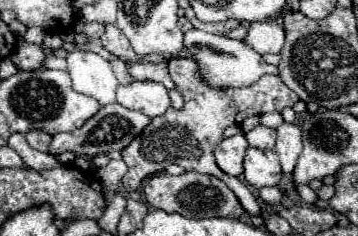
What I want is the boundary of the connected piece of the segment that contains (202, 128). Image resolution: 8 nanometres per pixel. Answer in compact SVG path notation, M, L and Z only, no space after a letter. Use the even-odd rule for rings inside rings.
M178 58L170 62L170 76L176 84L176 90L182 92L184 98L184 106L180 110L168 108L162 116L154 118L144 130L142 134L138 134L130 146L126 146L122 150L122 158L128 164L128 172L122 178L122 184L128 192L134 192L140 188L142 180L164 172L166 166L170 164L178 164L184 170L192 170L192 172L202 172L202 174L210 174L216 176L220 180L224 180L230 190L236 194L236 198L240 200L240 204L244 206L244 210L251 216L258 216L261 208L254 198L254 194L250 192L250 186L246 182L242 182L240 178L229 176L226 172L222 172L214 160L214 148L222 141L222 132L232 125L242 124L244 118L254 116L254 114L264 114L264 112L282 112L288 106L294 106L300 98L280 80L280 76L262 76L256 84L246 86L246 88L236 88L236 90L214 90L210 86L206 86L200 78L198 78L198 66L194 66L192 58Z

